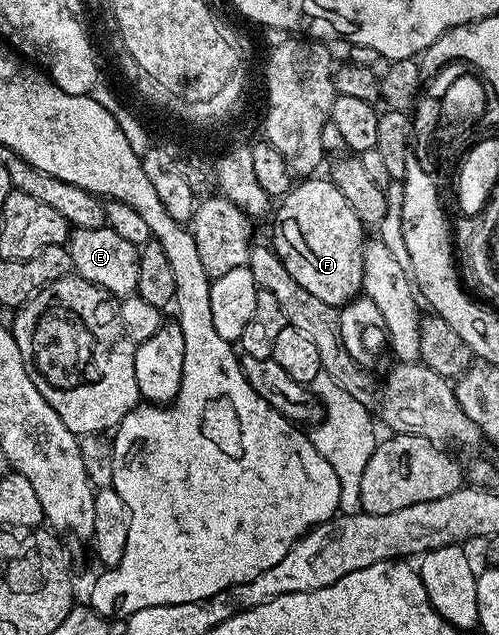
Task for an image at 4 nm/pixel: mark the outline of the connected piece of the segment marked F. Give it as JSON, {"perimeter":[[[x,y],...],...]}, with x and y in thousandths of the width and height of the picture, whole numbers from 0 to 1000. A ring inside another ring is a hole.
{"perimeter":[[[623,277],[601,290],[585,291],[557,320],[551,337],[551,402],[563,409],[571,428],[611,454],[625,466],[651,472],[651,479],[685,485],[717,469],[727,455],[727,384],[731,357],[727,348],[699,328],[699,315],[653,279]]]}

